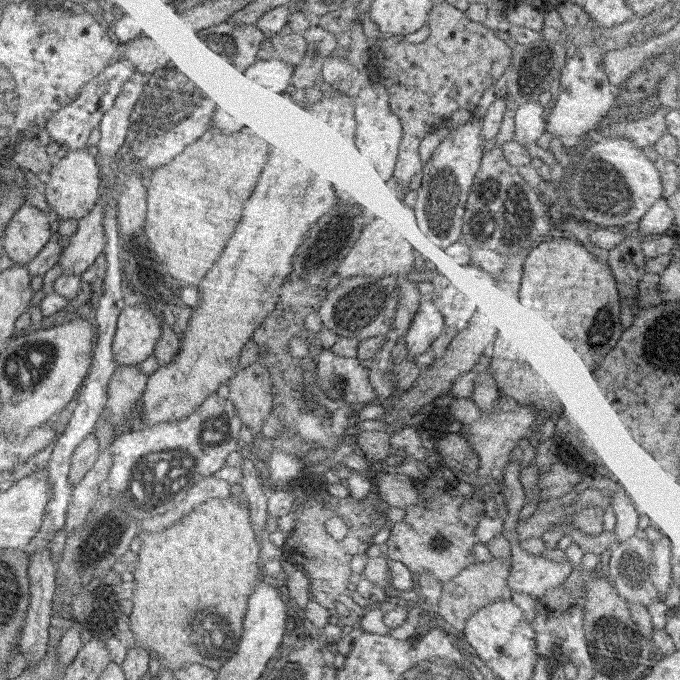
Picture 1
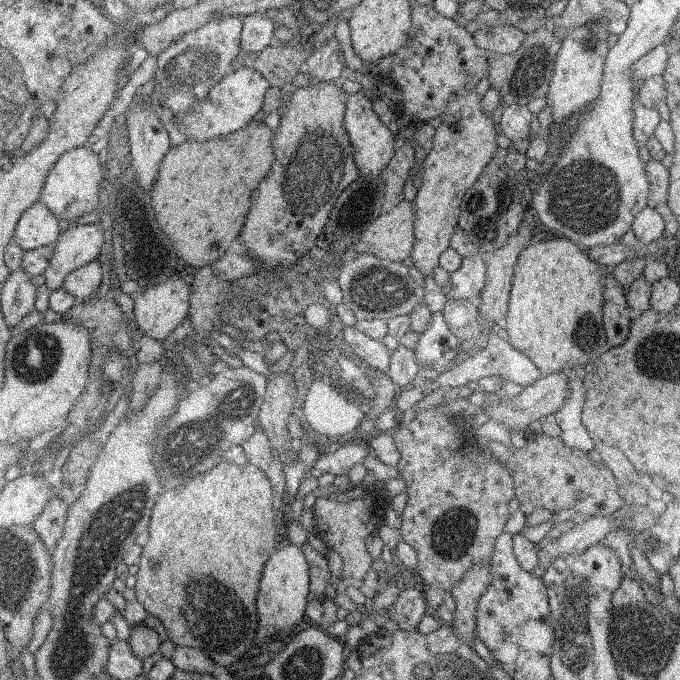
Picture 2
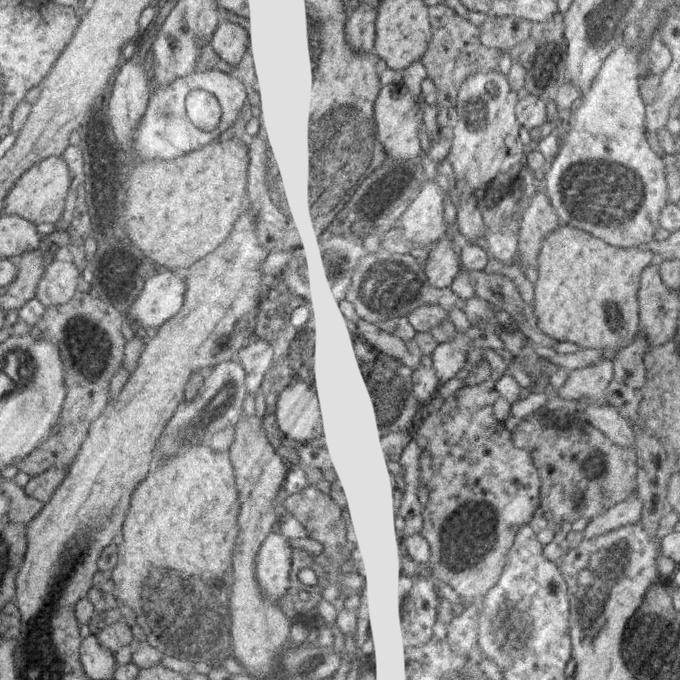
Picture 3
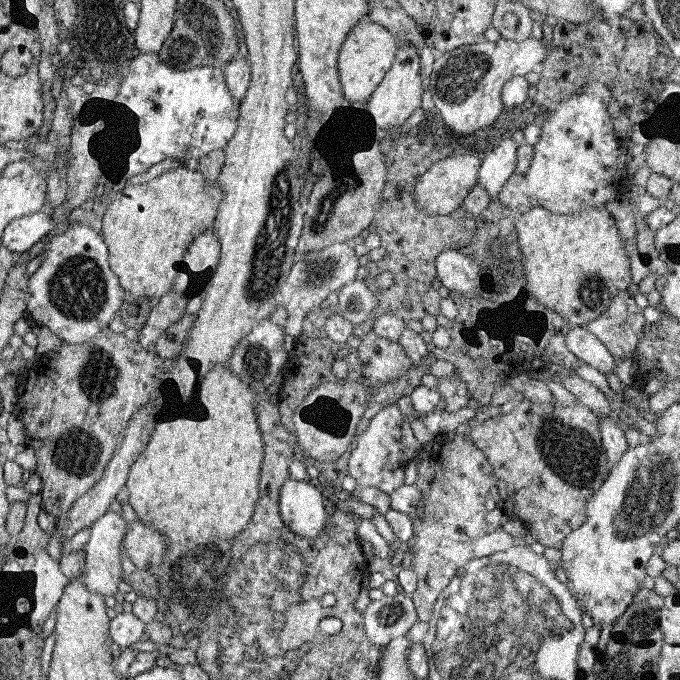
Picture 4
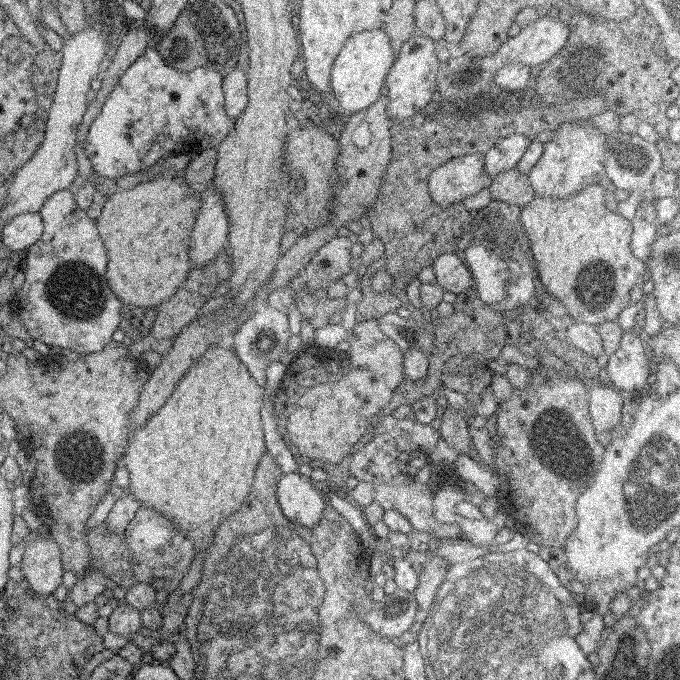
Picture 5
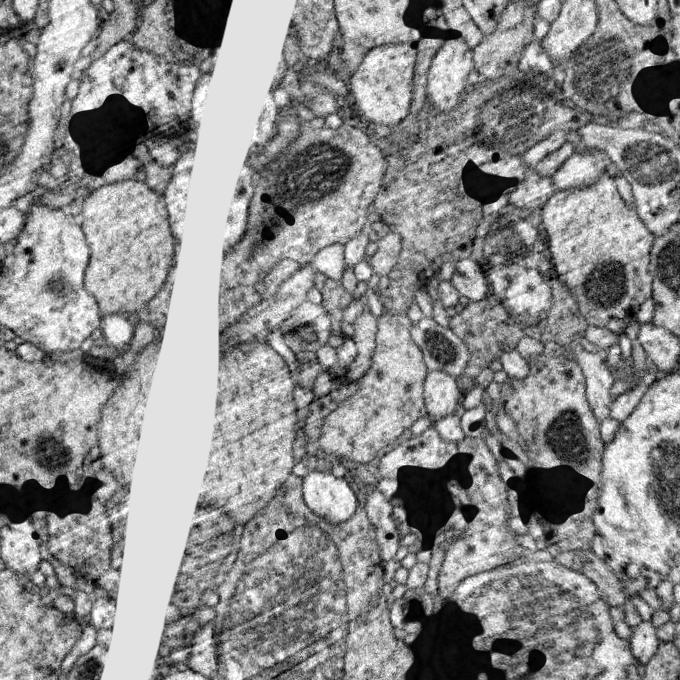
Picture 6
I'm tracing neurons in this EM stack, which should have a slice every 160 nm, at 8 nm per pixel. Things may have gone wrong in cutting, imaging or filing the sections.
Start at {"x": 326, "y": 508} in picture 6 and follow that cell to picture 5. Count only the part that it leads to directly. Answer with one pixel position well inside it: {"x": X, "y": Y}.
{"x": 301, "y": 502}

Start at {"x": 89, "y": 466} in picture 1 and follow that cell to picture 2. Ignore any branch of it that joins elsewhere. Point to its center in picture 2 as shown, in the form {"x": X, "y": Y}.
{"x": 75, "y": 473}

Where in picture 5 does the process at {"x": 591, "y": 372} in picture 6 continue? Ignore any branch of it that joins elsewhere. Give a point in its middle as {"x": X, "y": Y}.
{"x": 605, "y": 402}

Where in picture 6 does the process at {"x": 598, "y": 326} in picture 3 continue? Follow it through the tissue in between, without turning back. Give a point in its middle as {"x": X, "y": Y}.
{"x": 602, "y": 251}

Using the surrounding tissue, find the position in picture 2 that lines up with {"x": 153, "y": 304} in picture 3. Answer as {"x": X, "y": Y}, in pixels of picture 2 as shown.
{"x": 168, "y": 302}

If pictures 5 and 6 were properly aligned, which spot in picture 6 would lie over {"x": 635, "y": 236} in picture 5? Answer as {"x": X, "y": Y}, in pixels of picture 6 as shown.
{"x": 652, "y": 240}

